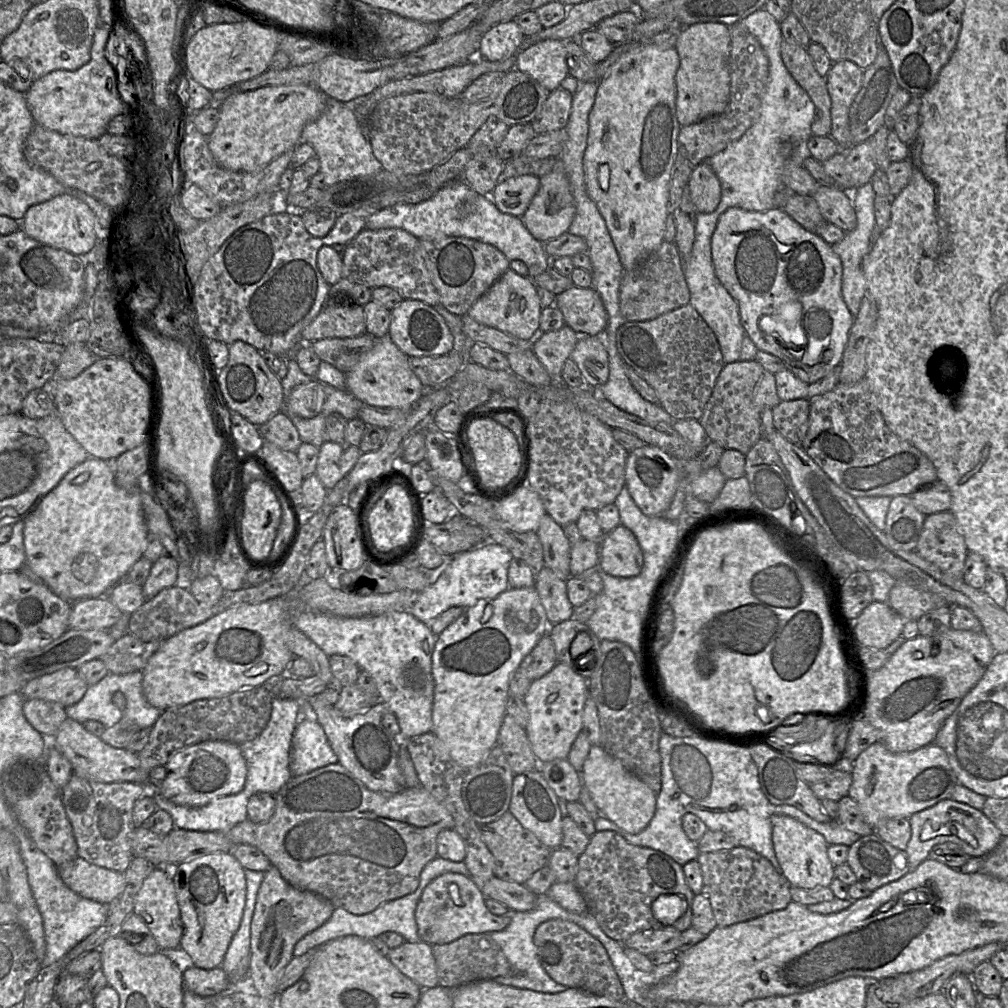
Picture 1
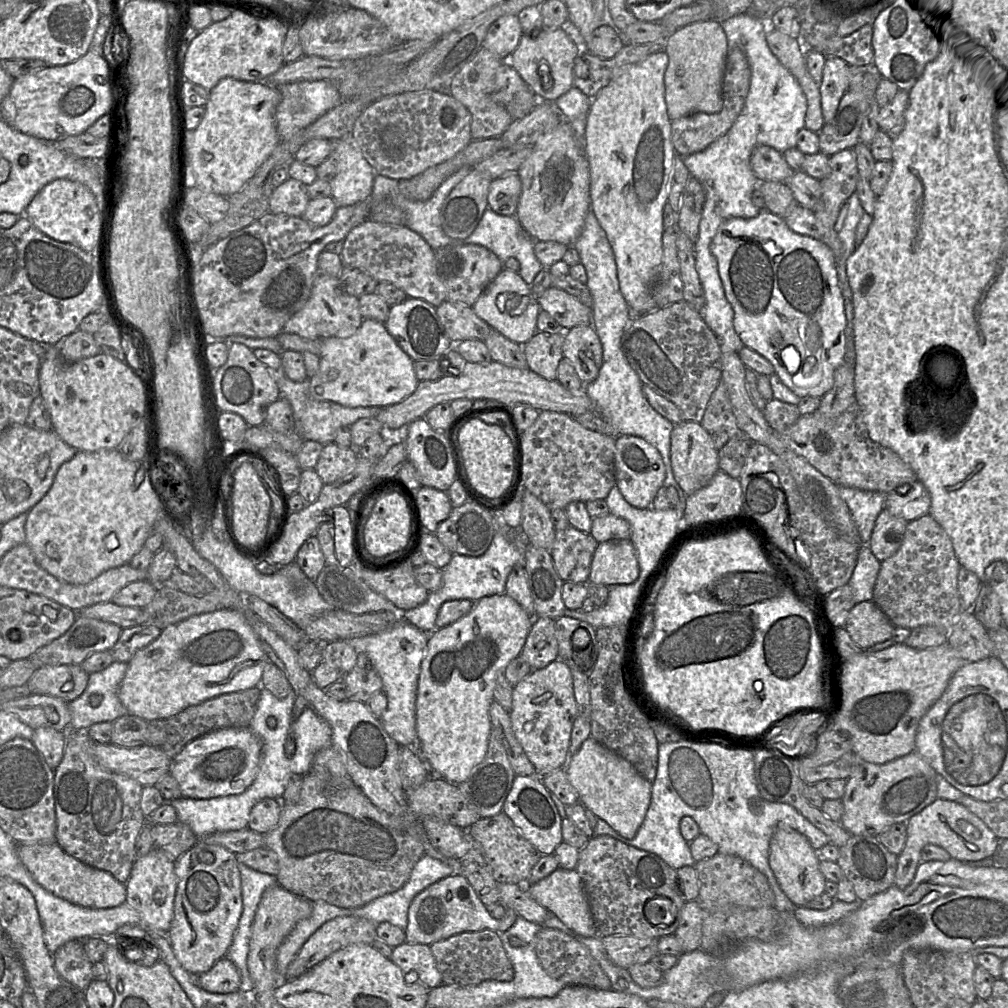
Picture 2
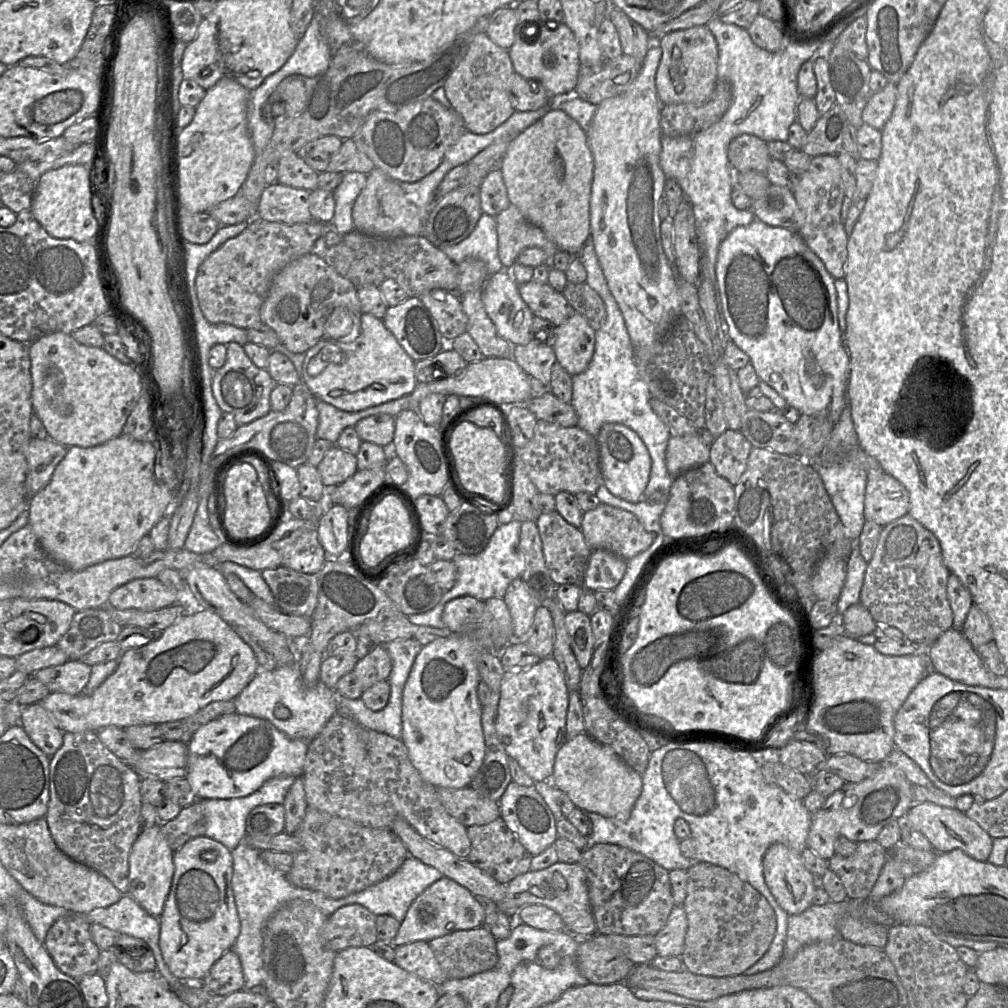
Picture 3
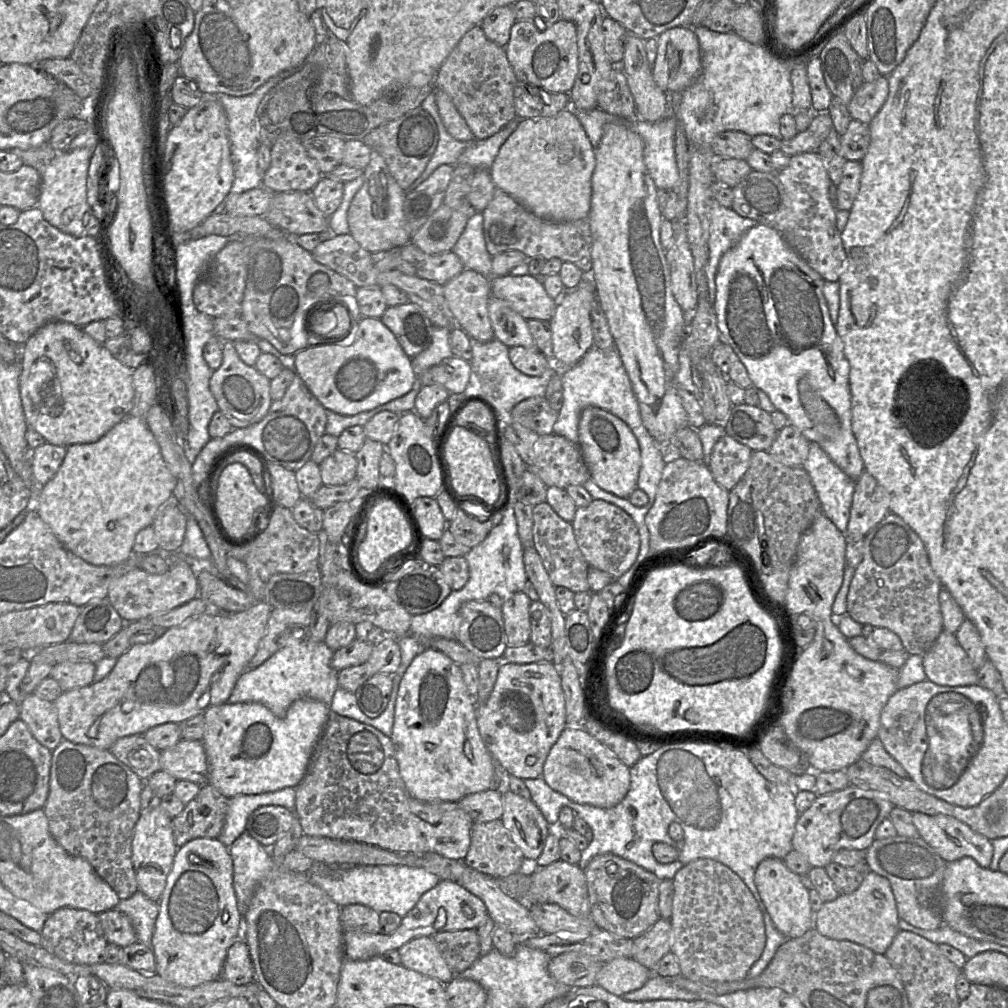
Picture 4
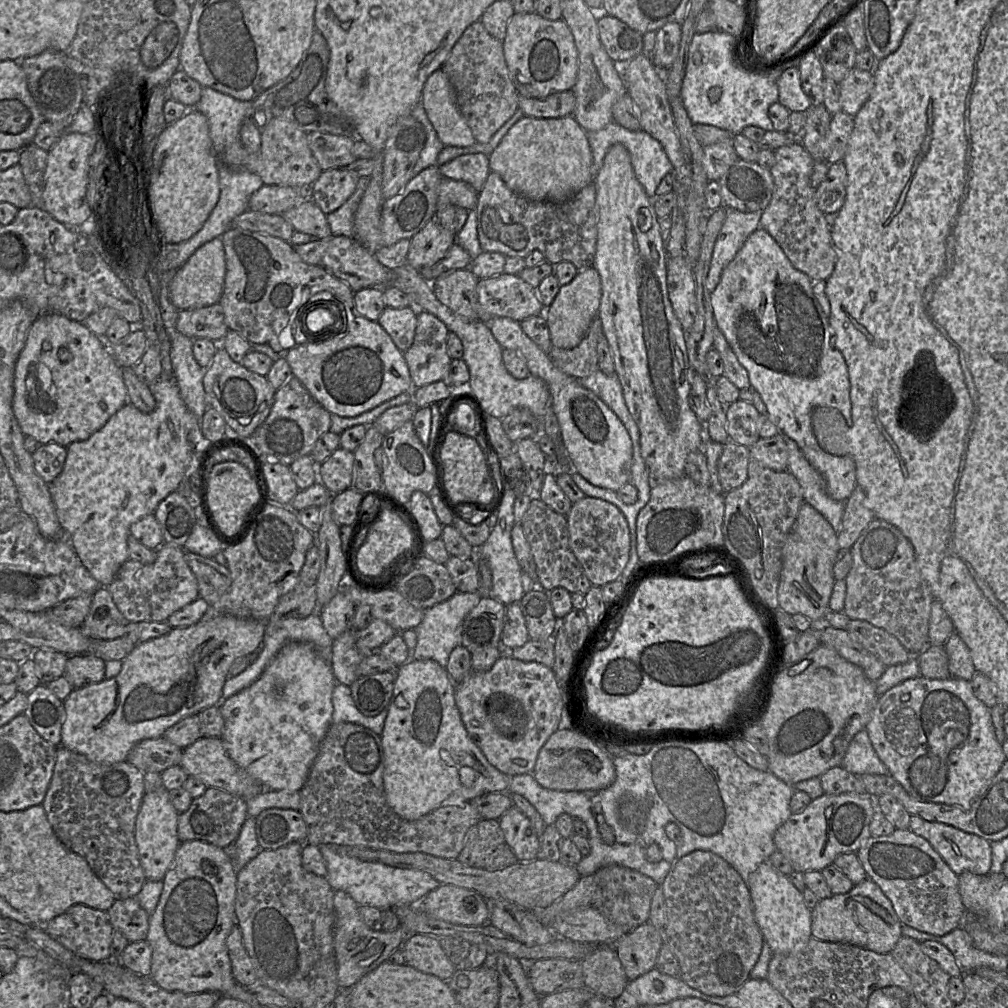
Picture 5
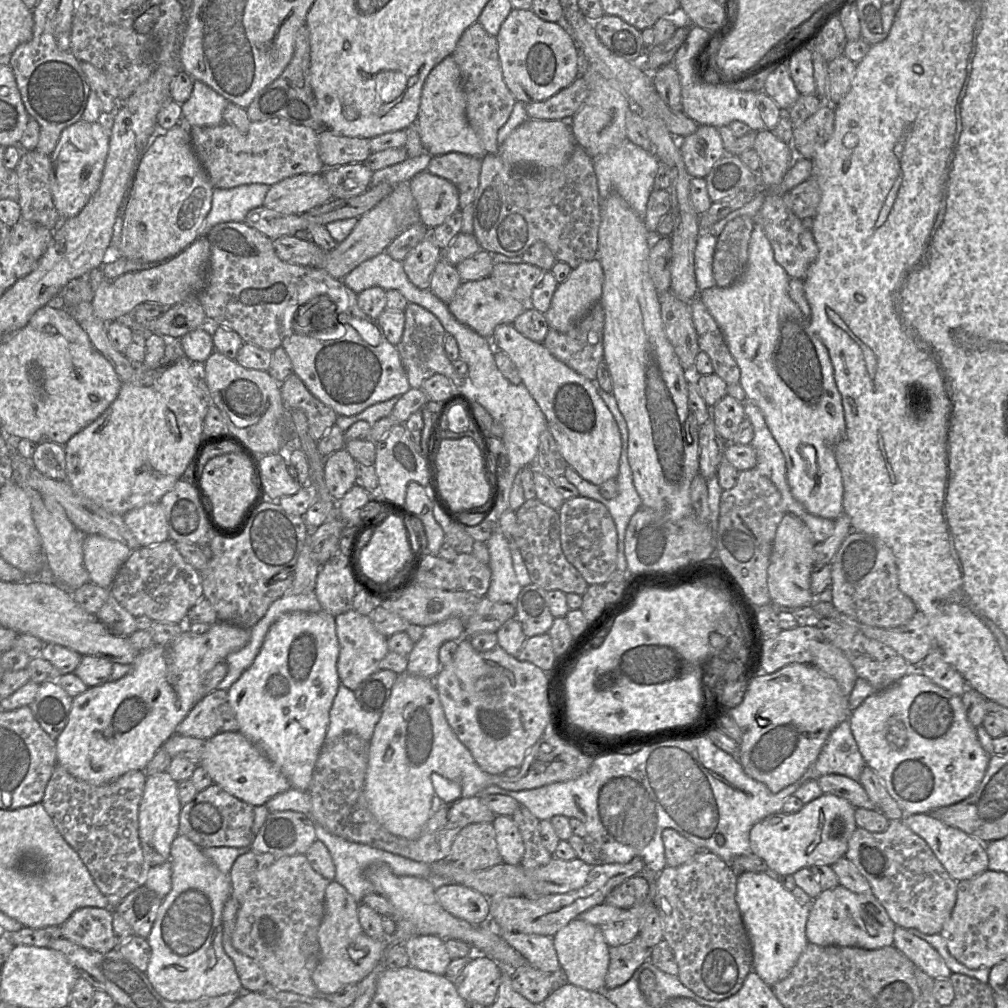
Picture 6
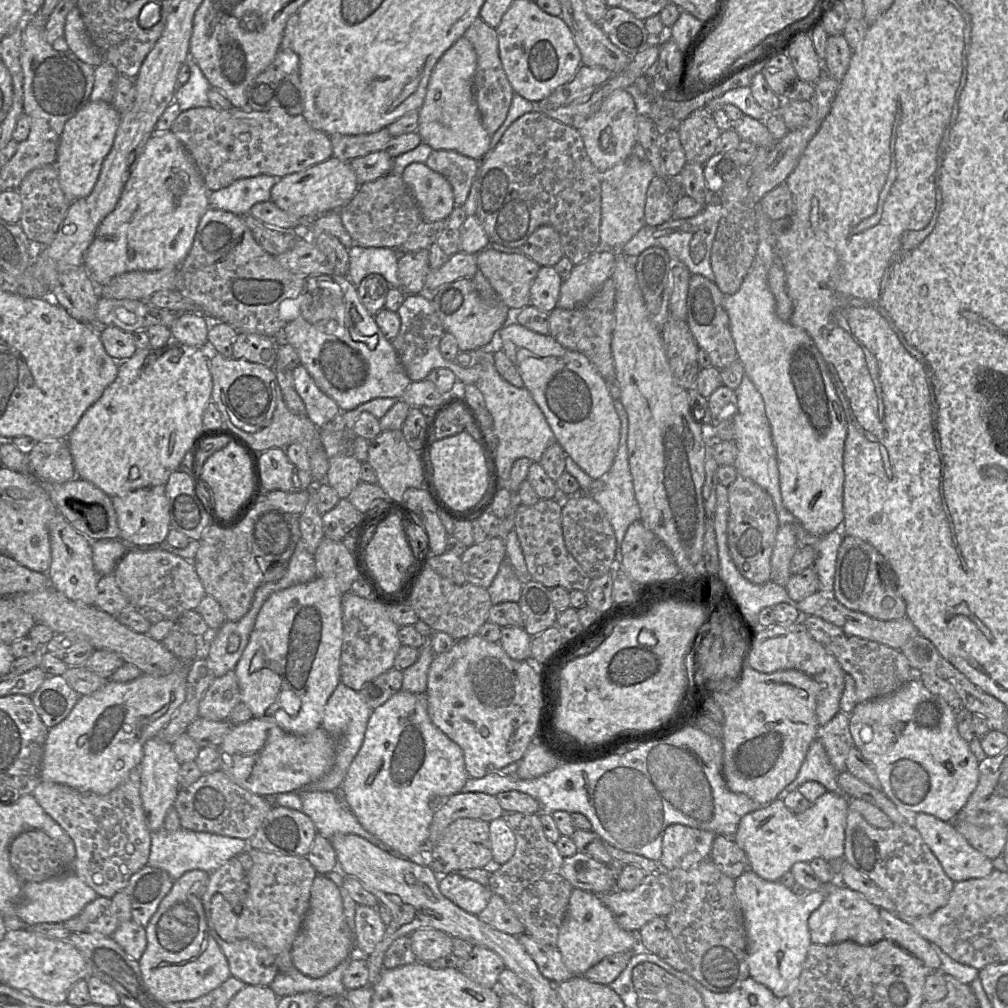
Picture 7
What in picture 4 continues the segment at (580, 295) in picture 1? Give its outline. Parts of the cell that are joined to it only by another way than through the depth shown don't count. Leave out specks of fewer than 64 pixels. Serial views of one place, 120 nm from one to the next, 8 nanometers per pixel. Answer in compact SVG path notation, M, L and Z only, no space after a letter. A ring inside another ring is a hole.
M528 274L491 277L490 288L491 296L504 301L526 320L550 321L557 305L547 294L542 279Z

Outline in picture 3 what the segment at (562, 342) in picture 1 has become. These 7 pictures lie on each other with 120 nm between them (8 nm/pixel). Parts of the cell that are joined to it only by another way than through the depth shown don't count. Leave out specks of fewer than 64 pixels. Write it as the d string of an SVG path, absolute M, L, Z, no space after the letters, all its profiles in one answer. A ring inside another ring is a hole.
M533 338L526 345L515 345L511 348L511 358L532 378L548 387L551 368L556 362L553 348L545 342Z

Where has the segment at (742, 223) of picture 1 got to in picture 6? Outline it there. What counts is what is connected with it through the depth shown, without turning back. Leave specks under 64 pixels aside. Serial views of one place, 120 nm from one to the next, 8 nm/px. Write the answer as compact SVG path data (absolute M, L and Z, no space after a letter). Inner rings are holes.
M755 223L749 243L749 257L742 276L729 287L715 286L702 291L701 294L703 300L709 308L710 313L722 330L732 355L741 370L739 383L745 390L747 398L752 398L759 401L767 411L772 434L785 456L788 480L793 494L804 505L808 512L830 520L836 520L843 513L844 509L844 487L841 470L838 466L834 454L834 445L842 438L847 439L848 436L848 434L845 433L846 421L842 404L842 396L835 382L833 365L828 349L817 333L814 324L810 320L810 316L804 315L797 304L790 298L788 293L789 281L790 276L786 273L785 269L775 260L772 245L767 238L761 224Z

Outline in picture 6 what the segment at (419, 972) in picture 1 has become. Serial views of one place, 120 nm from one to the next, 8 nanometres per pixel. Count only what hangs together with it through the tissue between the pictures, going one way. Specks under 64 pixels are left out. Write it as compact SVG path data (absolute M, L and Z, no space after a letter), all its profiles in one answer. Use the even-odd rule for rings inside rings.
M415 935L404 942L409 965L422 971L445 975L451 957L445 941L436 935Z

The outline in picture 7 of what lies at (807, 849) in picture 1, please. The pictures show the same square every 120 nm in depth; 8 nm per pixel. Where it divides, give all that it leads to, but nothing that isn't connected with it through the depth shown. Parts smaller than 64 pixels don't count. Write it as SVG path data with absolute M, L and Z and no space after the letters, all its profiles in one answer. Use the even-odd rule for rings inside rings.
M749 868L735 881L735 894L747 934L749 976L779 998L788 998L802 972L812 943L808 927L809 916L823 903L831 886L822 885L805 897L799 897L778 881L767 881Z

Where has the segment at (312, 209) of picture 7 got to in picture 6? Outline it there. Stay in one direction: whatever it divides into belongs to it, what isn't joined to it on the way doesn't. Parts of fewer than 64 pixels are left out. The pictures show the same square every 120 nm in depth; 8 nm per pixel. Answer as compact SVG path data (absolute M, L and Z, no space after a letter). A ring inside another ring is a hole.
M300 174L269 187L263 206L277 212L301 214L331 199L323 174Z

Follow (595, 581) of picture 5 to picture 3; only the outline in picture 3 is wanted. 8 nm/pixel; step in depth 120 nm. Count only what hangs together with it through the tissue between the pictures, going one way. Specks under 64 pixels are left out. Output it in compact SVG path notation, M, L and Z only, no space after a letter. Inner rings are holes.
M604 503L583 514L580 530L593 550L605 549L626 560L645 551L653 542L652 534L645 531L635 515Z

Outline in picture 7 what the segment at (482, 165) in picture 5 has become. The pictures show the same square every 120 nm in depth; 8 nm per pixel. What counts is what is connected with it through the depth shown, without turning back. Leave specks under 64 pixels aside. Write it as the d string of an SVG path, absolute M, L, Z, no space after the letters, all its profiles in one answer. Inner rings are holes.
M433 150L425 164L449 181L455 205L462 206L479 170L479 162L455 151Z

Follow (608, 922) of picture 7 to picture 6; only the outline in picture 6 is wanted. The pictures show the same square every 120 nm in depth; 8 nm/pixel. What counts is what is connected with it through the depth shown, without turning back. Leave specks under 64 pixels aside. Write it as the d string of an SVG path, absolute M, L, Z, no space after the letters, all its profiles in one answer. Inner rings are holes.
M576 918L554 935L553 942L569 983L590 991L607 989L605 978L610 962L610 946L597 926Z

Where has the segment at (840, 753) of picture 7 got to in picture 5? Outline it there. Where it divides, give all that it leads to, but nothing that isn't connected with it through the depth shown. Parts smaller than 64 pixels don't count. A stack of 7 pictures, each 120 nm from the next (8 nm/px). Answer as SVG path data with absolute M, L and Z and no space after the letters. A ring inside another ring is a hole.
M866 730L858 732L851 740L841 767L860 776L863 774L889 774L878 757Z

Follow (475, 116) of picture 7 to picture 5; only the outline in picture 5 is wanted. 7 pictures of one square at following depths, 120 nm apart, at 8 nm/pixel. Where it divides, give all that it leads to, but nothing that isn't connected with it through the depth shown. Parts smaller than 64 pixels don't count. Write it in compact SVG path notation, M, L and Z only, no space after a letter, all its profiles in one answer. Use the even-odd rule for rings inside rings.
M441 68L428 77L421 103L444 146L468 147L476 142L458 107L454 87Z

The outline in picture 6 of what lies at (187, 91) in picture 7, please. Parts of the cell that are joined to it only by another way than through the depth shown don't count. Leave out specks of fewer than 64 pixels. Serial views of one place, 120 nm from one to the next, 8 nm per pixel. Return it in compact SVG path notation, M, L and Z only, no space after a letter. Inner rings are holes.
M193 80L189 99L182 104L182 119L188 127L214 127L222 124L223 112L229 101L210 86Z

